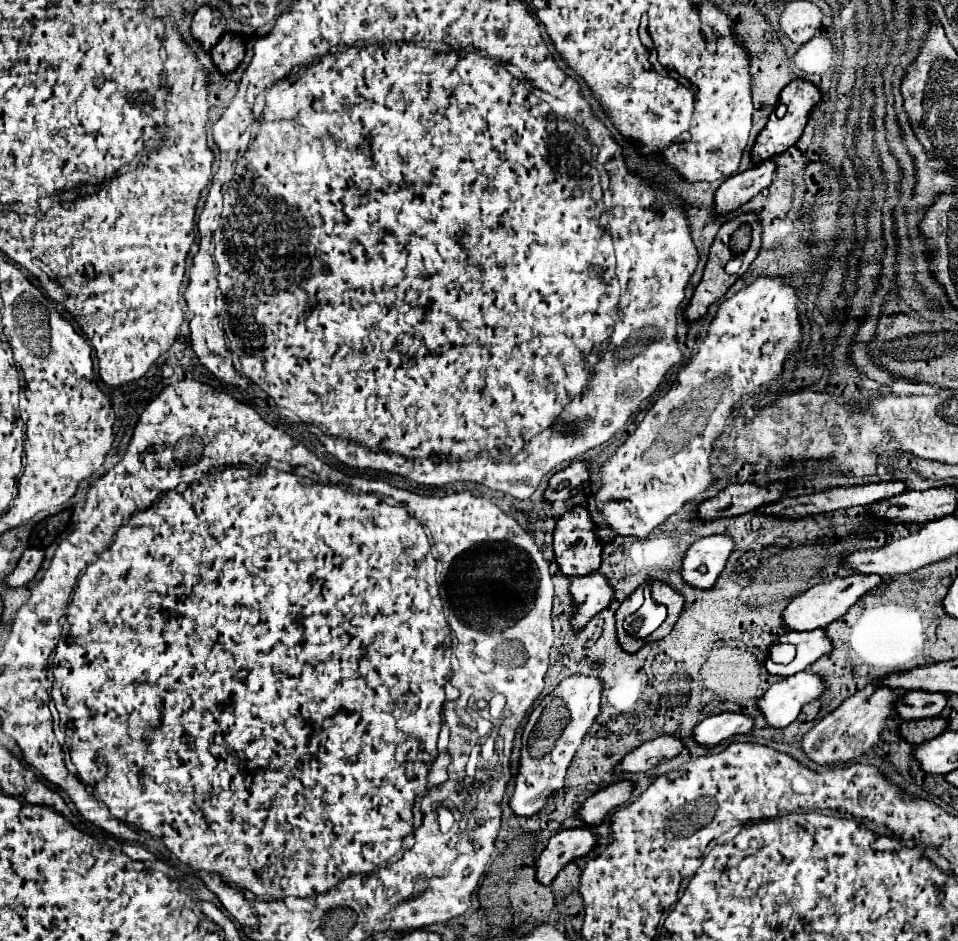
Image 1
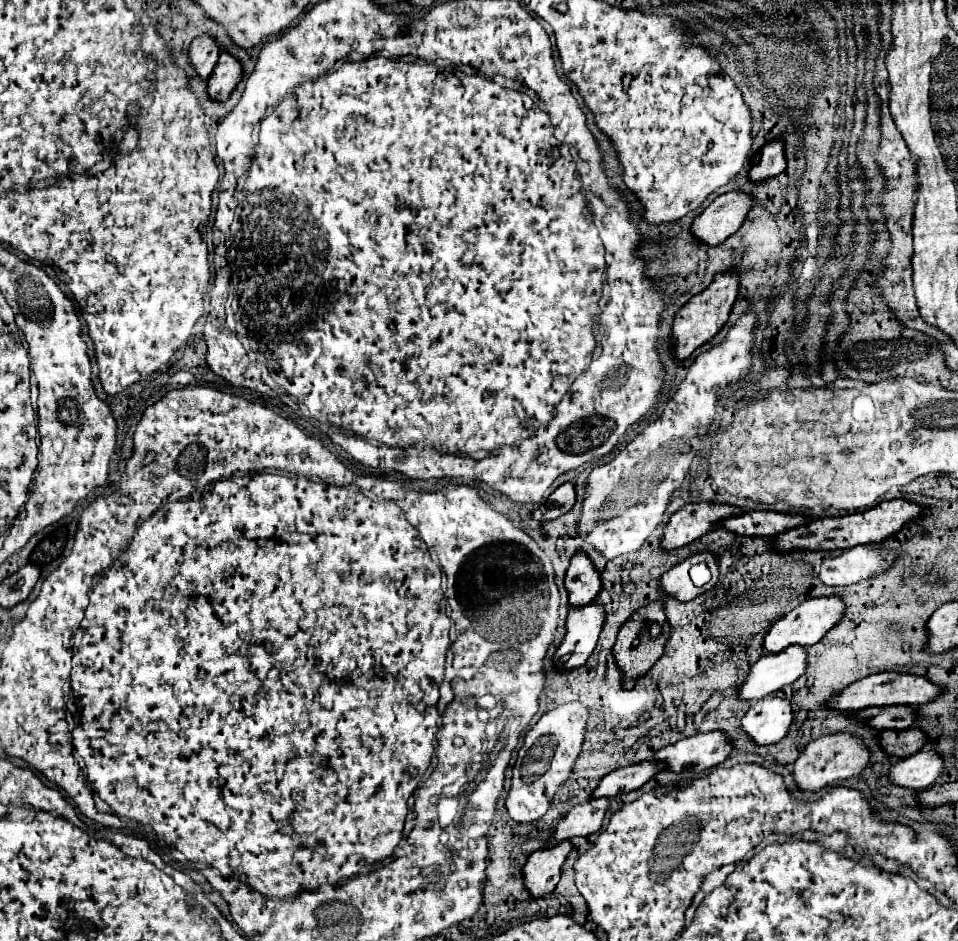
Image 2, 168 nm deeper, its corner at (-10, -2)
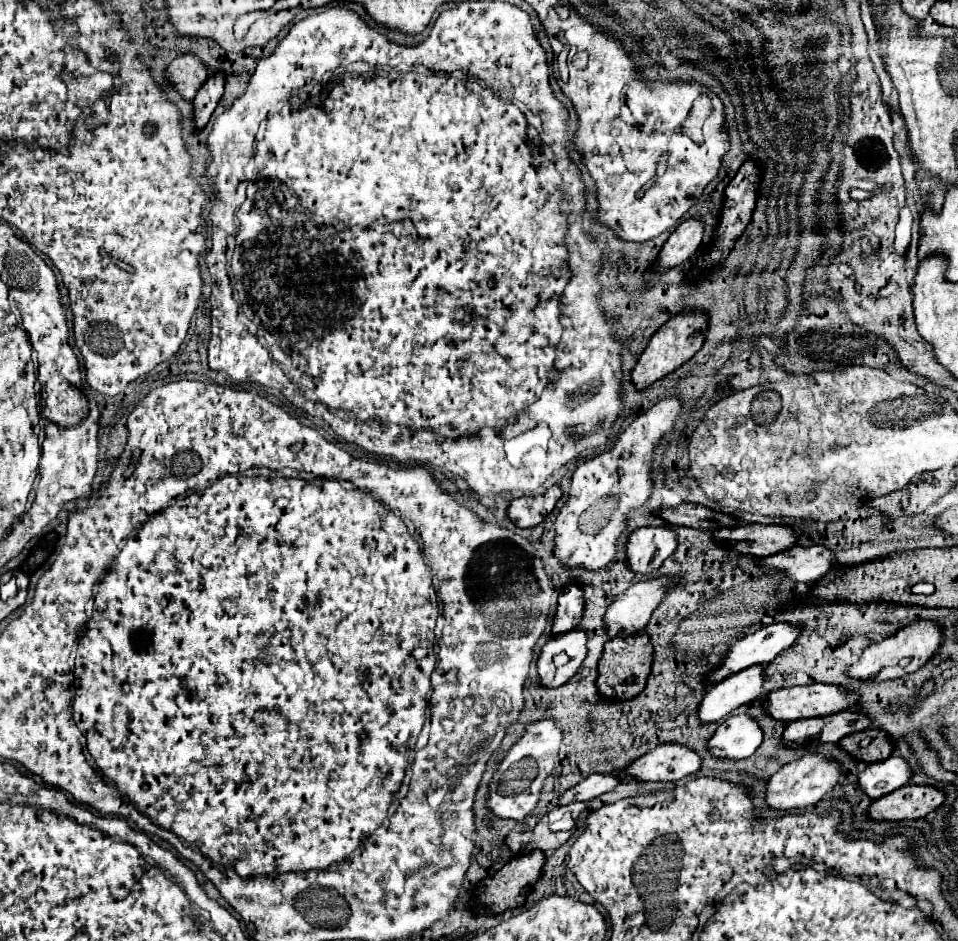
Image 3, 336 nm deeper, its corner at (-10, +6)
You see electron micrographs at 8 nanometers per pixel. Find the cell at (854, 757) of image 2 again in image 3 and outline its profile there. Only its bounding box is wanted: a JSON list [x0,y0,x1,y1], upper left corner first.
[766,755,840,811]

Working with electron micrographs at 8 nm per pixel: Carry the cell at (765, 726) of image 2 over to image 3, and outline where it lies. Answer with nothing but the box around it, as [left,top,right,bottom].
[706,715,762,761]

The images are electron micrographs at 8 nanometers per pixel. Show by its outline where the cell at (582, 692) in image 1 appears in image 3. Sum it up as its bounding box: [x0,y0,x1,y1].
[486,719,562,821]

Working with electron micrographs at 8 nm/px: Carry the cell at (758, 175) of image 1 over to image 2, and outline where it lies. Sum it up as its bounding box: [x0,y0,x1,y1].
[692,191,754,245]

